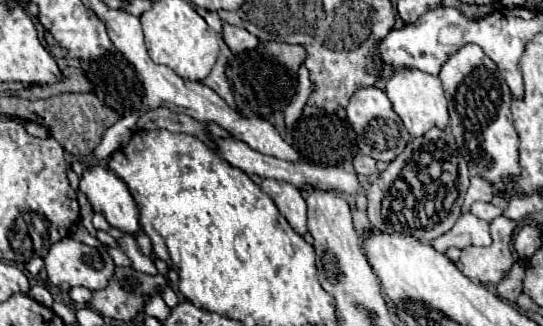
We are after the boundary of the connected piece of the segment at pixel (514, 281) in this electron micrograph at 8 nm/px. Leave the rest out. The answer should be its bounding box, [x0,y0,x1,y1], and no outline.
[497,262,525,302]

